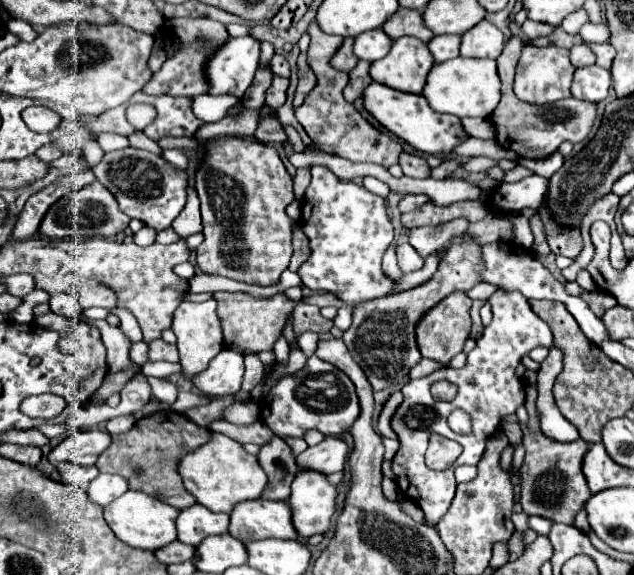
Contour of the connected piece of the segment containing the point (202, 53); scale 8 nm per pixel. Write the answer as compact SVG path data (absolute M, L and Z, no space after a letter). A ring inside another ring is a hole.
M186 17L186 19L170 19L168 27L176 37L182 37L182 49L178 53L174 53L174 57L166 59L162 69L158 73L154 73L152 79L146 83L144 91L148 95L164 95L164 93L184 95L184 97L206 95L208 93L206 61L210 61L210 57L214 55L214 49L218 49L218 45L222 45L230 39L226 25L222 25L220 21L212 21L212 19Z

